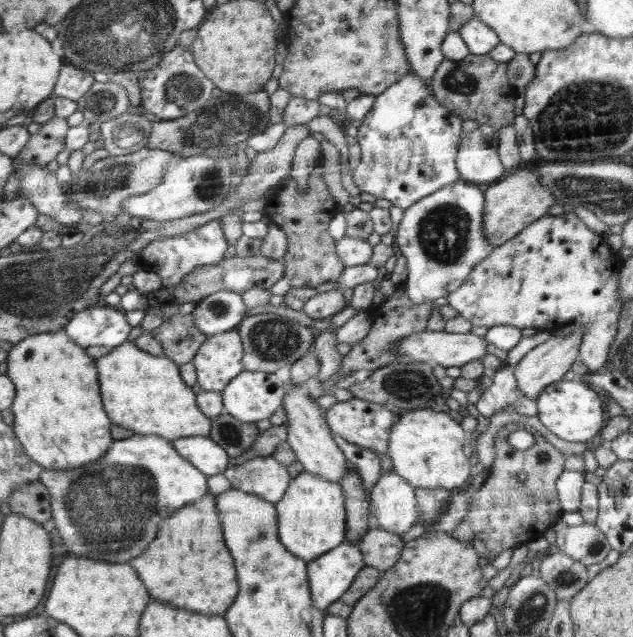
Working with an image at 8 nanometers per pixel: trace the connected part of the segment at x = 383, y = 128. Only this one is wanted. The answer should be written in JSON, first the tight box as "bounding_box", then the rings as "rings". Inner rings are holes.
{"bounding_box":[351,71,464,210],"rings":[[[410,71],[403,79],[376,96],[371,111],[351,129],[361,147],[361,160],[352,171],[353,181],[361,192],[387,199],[395,207],[405,210],[423,200],[423,197],[462,179],[455,157],[459,151],[459,139],[464,133],[463,120],[447,106],[439,105],[430,84],[415,72]]]}

